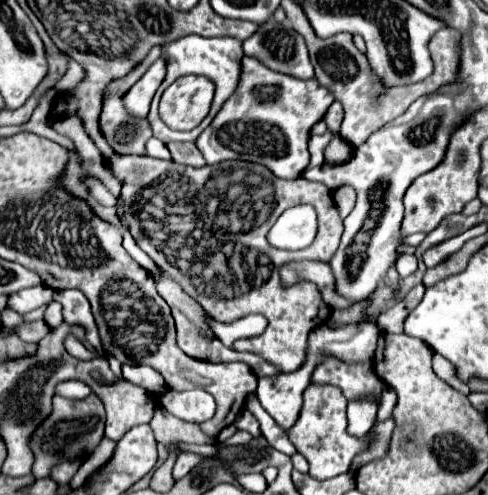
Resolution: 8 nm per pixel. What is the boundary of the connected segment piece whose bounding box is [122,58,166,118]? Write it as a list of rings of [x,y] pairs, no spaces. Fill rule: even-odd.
[[[158,58],[148,68],[148,72],[122,96],[122,104],[130,116],[134,116],[134,118],[146,118],[148,116],[150,100],[152,100],[156,88],[160,86],[160,82],[164,80],[164,74],[166,74],[164,58]]]

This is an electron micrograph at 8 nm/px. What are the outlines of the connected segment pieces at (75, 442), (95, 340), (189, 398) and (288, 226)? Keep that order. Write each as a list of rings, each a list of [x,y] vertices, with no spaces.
[[[94,392],[86,396],[86,400],[70,400],[56,394],[52,398],[52,412],[38,424],[38,428],[30,436],[30,450],[36,458],[32,466],[34,478],[46,478],[50,474],[50,468],[62,460],[90,454],[104,436],[104,422],[104,404]]]
[[[60,290],[60,292],[54,292],[54,300],[58,300],[64,306],[62,308],[64,322],[84,326],[86,340],[95,348],[93,357],[102,356],[99,333],[96,330],[96,324],[94,324],[92,312],[90,312],[90,302],[86,300],[86,296],[80,290]]]
[[[190,390],[190,392],[164,392],[160,396],[160,404],[174,416],[182,420],[190,420],[196,424],[206,422],[210,416],[214,416],[214,398],[208,392],[202,390]]]
[[[310,204],[292,206],[268,232],[268,242],[280,250],[304,250],[316,238],[316,216]]]

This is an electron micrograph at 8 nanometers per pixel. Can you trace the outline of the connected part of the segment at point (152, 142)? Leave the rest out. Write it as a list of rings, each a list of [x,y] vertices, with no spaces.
[[[150,138],[150,140],[146,142],[146,154],[148,154],[148,156],[154,156],[154,158],[170,160],[170,152],[168,152],[166,144],[160,142],[158,138]]]

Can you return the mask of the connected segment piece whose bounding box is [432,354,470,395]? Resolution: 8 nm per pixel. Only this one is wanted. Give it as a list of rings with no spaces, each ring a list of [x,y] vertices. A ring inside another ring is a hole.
[[[434,354],[434,358],[432,358],[432,368],[434,368],[434,372],[436,372],[442,380],[446,380],[448,385],[452,386],[454,389],[460,391],[464,395],[470,393],[468,385],[458,378],[454,364],[452,364],[450,360],[446,360],[444,356]]]

